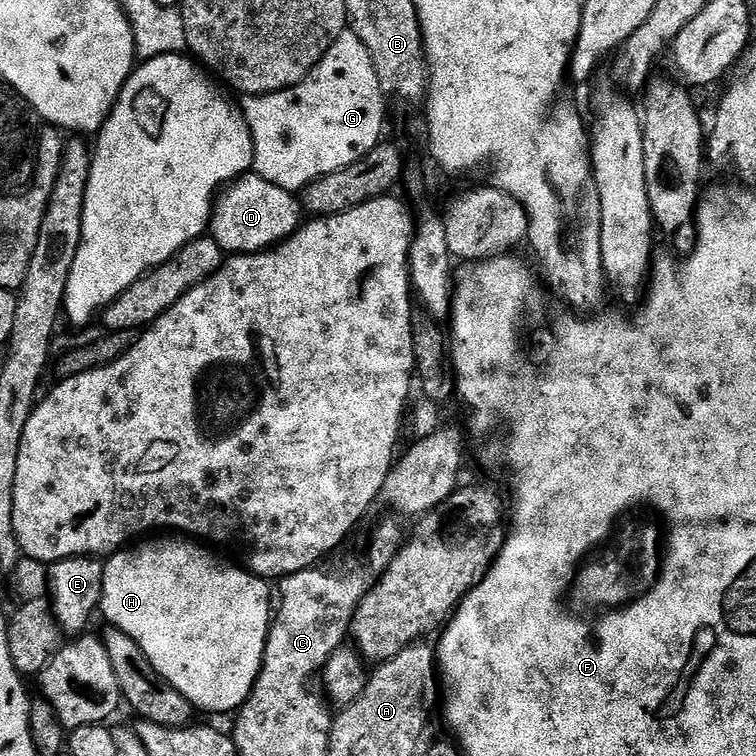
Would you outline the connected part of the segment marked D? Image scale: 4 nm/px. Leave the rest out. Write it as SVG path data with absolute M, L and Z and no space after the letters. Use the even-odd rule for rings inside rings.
M245 174L219 193L212 210L211 235L225 254L266 252L281 244L301 227L302 204L293 193L266 182L266 178Z

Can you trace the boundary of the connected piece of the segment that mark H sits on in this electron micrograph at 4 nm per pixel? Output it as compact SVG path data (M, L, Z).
M156 538L145 539L135 546L125 547L123 550L111 553L111 555L107 557L104 566L104 593L100 599L99 611L101 613L104 612L105 618L108 619L107 623L111 625L111 627L122 630L130 638L134 638L134 642L138 642L142 654L146 654L146 658L150 662L150 666L154 666L154 670L158 670L158 674L162 679L166 682L170 682L170 686L174 686L174 690L178 690L178 694L182 694L182 698L186 698L192 703L193 709L200 711L201 708L204 712L235 713L248 701L248 695L251 694L252 687L256 685L256 679L258 678L260 667L264 661L264 651L266 650L266 642L268 641L268 630L274 619L273 589L272 592L268 589L269 581L267 579L252 575L247 568L241 566L239 563L236 563L236 565L231 564L228 560L223 560L223 558L219 556L219 554L221 555L219 551L205 546L195 539L152 539Z

